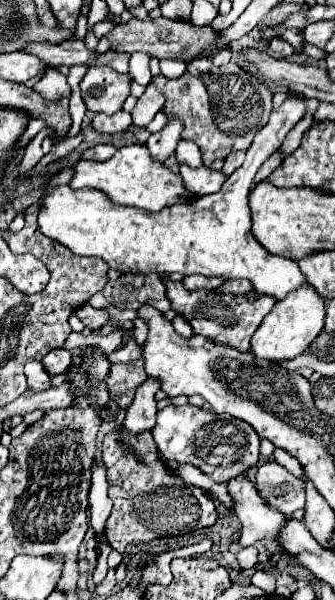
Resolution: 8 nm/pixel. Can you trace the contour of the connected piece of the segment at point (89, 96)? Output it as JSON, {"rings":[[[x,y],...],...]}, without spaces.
{"rings":[[[88,67],[80,81],[84,103],[94,113],[112,115],[130,95],[130,77],[110,67]]]}

